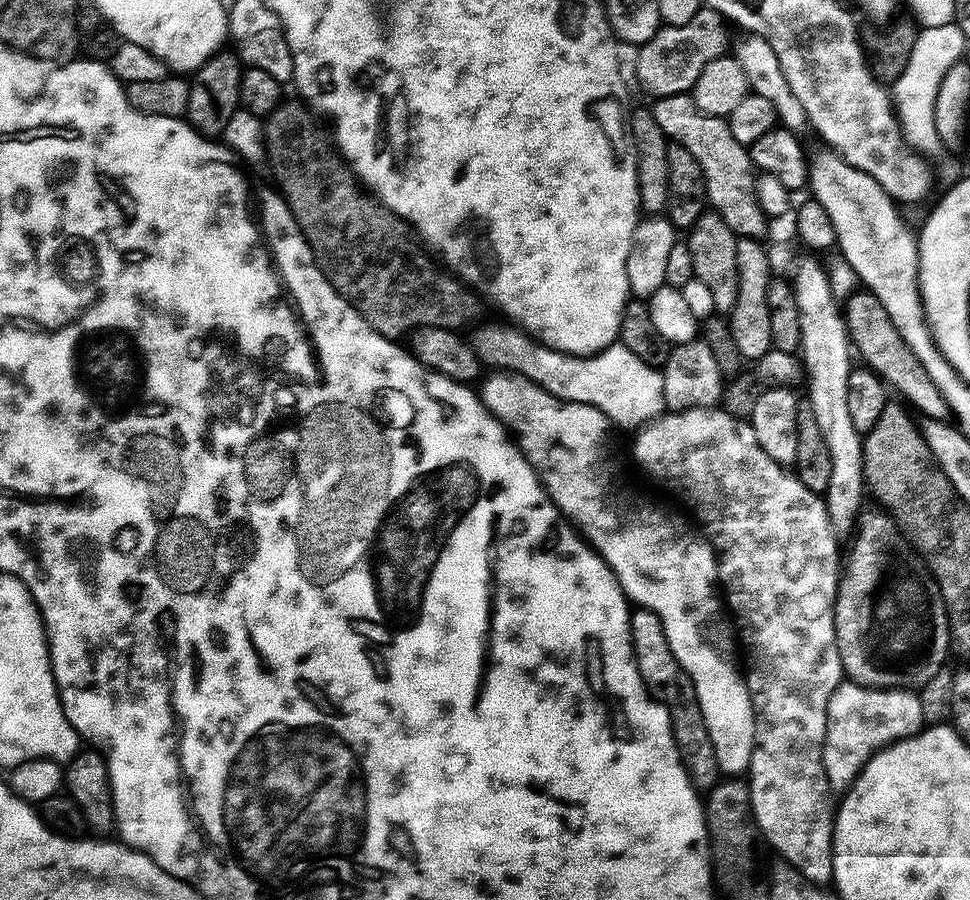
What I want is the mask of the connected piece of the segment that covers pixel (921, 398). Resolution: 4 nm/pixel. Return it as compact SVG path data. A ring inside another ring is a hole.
M869 290L856 292L848 301L842 304L842 315L844 326L851 347L858 353L865 365L872 370L883 381L891 391L896 391L917 413L918 411L928 420L943 421L949 415L946 402L934 382L930 382L930 374L914 358L914 350L910 350L908 340L895 328L886 307ZM892 388L893 390L892 390ZM916 408L917 409L916 409ZM945 416L945 417L944 417Z

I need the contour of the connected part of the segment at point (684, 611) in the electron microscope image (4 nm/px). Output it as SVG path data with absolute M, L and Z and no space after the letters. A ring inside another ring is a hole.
M637 506L629 516L616 518L612 528L594 529L590 540L616 576L625 597L662 618L670 652L692 680L721 773L744 774L752 763L754 710L747 679L732 653L734 628L718 591L716 553L703 535L694 538L694 530L684 527L678 534L672 534L672 530L674 522L668 526L668 513L666 524L662 524L660 506L658 514L656 506Z

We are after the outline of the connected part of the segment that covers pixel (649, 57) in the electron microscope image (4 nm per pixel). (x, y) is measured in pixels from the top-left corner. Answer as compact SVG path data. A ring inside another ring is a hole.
M703 6L698 10L698 14L694 14L694 18L690 18L690 22L686 22L686 26L663 25L656 31L654 38L650 38L646 43L639 45L640 65L636 68L637 78L644 83L645 90L652 95L652 98L691 93L692 87L696 85L701 74L715 60L721 60L723 56L729 55L727 27L729 28L729 25L719 12Z

